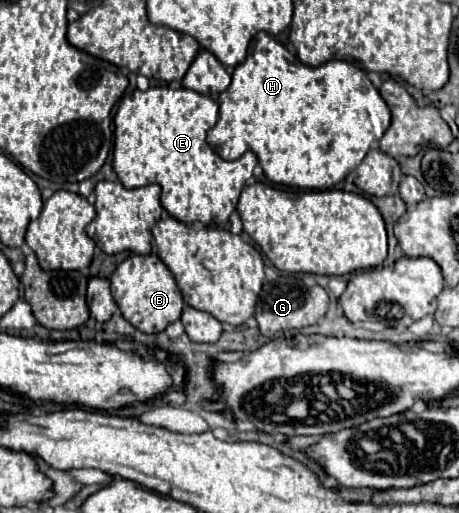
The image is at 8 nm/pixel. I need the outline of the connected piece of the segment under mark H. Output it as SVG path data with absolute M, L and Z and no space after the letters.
M264 31L254 37L246 61L234 69L232 83L220 93L218 105L218 123L206 137L214 153L226 161L234 161L246 151L252 151L272 183L300 189L328 189L340 183L362 163L370 145L390 125L390 109L362 69L338 59L320 67L306 67Z

